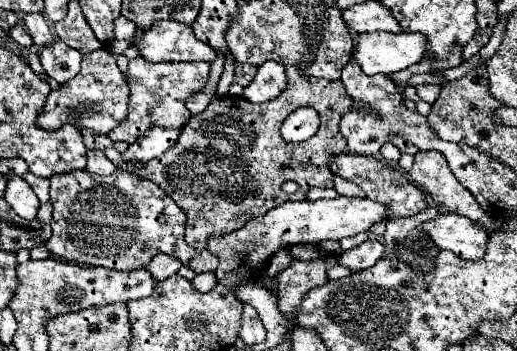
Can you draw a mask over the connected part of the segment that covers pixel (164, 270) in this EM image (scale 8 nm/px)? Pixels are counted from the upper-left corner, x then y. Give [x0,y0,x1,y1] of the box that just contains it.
[147,254,181,282]

